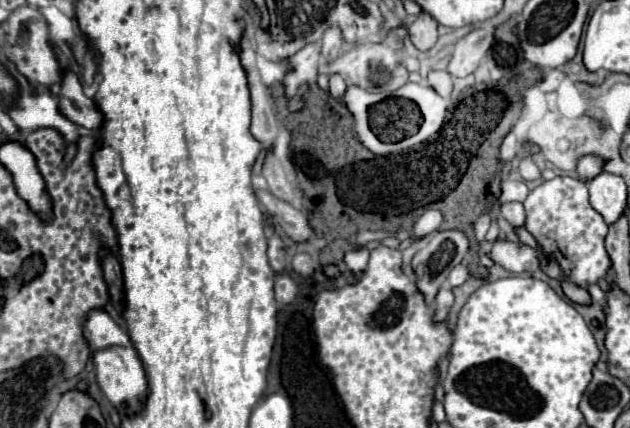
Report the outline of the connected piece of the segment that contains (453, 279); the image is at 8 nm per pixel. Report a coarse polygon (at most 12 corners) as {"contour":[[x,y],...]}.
{"contour":[[463,264],[455,266],[449,274],[451,286],[461,286],[469,278]]}

